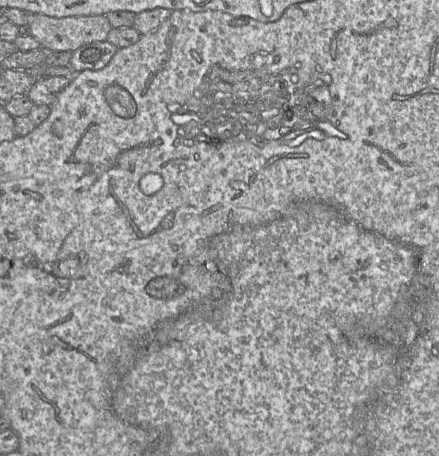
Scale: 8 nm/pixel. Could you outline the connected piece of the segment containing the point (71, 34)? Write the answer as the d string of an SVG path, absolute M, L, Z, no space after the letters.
M34 14L28 29L46 52L73 52L81 46L106 40L112 26L105 15L57 18Z

